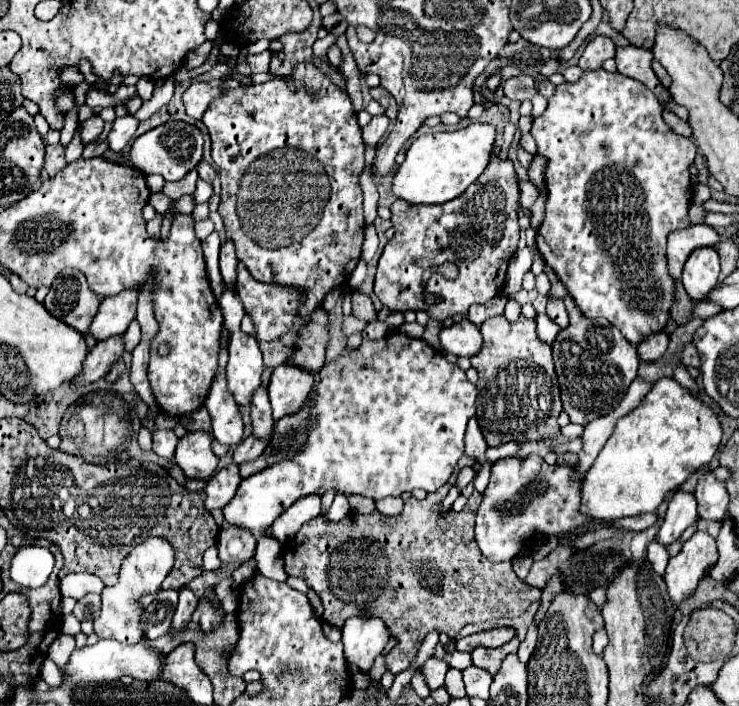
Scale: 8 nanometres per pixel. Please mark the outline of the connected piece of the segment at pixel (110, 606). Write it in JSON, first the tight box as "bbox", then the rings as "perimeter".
{"bbox":[94,538,174,644],"perimeter":[[[148,538],[146,542],[132,548],[132,552],[122,562],[118,582],[102,590],[102,612],[94,620],[94,634],[98,638],[112,638],[122,644],[140,642],[144,636],[140,630],[144,608],[138,604],[138,600],[146,594],[156,594],[162,580],[172,570],[172,566],[174,566],[174,550],[164,538]]]}

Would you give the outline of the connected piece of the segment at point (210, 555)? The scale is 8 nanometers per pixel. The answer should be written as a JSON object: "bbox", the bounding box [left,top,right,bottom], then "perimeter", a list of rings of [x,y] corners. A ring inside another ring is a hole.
{"bbox":[203,544,221,571],"perimeter":[[[217,544],[211,546],[208,550],[206,550],[203,556],[204,571],[214,571],[221,567],[221,561],[217,556],[218,556]]]}

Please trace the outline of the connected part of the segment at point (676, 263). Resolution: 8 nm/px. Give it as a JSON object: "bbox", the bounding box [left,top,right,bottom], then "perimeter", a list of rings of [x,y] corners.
{"bbox":[668,224,720,280],"perimeter":[[[694,224],[686,230],[676,230],[668,236],[668,270],[674,280],[680,278],[688,254],[698,248],[714,248],[720,242],[720,236],[714,228],[706,224]]]}

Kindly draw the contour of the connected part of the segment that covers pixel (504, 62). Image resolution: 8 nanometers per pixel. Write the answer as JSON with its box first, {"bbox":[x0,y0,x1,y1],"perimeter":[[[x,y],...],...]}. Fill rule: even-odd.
{"bbox":[474,38,552,108],"perimeter":[[[520,38],[516,44],[506,44],[498,58],[490,62],[488,68],[476,78],[474,82],[474,104],[480,104],[484,108],[490,108],[492,104],[500,102],[502,96],[502,84],[520,74],[538,76],[540,66],[552,56],[552,50],[532,46],[524,38]]]}

